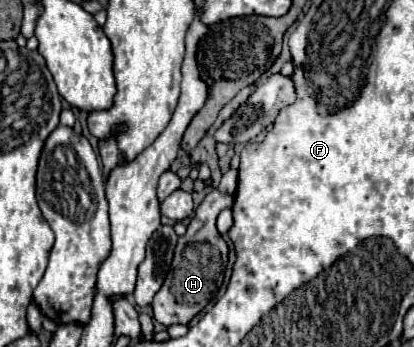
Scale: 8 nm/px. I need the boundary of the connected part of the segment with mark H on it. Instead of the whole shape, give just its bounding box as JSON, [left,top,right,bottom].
[152,190,232,328]

